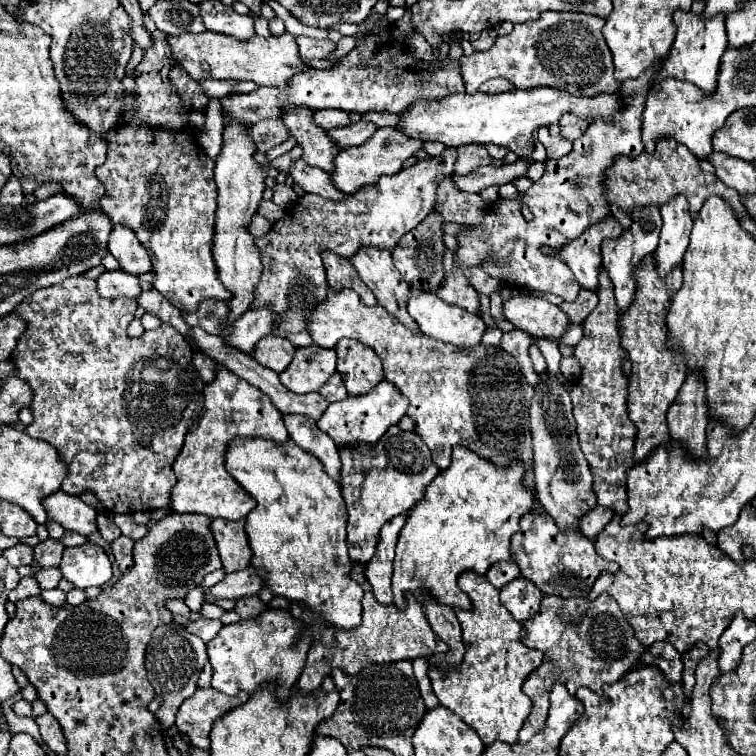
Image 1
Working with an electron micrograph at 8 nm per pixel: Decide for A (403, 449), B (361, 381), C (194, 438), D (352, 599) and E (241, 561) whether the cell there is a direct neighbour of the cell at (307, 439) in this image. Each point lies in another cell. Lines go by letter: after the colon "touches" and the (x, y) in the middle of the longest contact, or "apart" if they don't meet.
A: touches (340, 468)
B: apart
C: touches (286, 428)
D: touches (316, 459)
E: apart

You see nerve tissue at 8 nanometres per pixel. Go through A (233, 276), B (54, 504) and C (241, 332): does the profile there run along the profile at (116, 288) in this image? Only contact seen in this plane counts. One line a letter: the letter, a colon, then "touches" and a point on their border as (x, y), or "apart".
A: apart
B: apart
C: apart

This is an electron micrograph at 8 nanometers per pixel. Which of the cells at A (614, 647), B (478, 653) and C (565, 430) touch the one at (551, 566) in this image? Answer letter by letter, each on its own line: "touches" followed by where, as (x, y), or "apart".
A: touches (564, 597)
B: apart
C: touches (556, 524)

